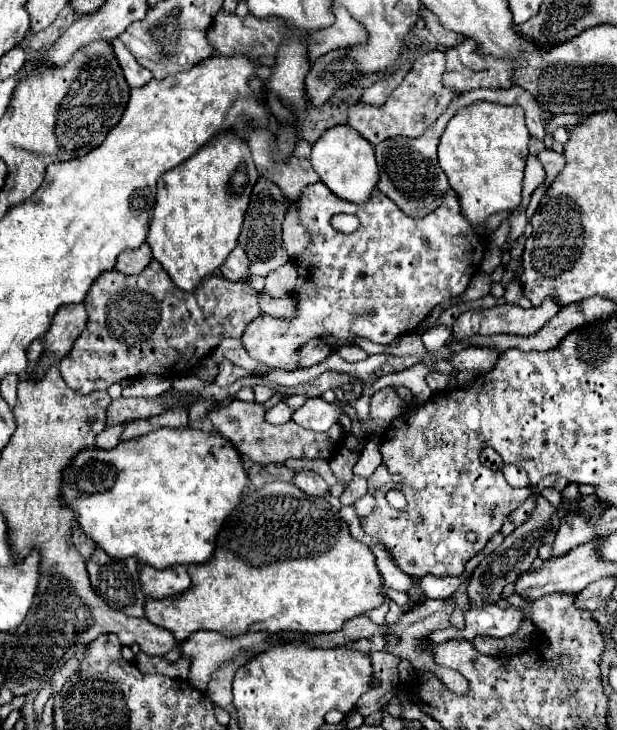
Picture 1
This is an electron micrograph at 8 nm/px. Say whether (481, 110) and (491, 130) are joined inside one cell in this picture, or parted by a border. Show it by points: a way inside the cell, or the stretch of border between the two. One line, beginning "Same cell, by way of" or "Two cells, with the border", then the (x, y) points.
Same cell, by way of (487, 129)

